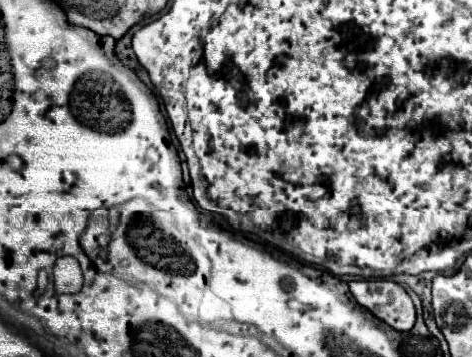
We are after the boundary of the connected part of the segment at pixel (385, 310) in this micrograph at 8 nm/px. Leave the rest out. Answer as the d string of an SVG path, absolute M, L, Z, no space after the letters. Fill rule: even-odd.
M351 281L349 289L359 305L397 331L411 331L415 307L407 291L393 281Z

